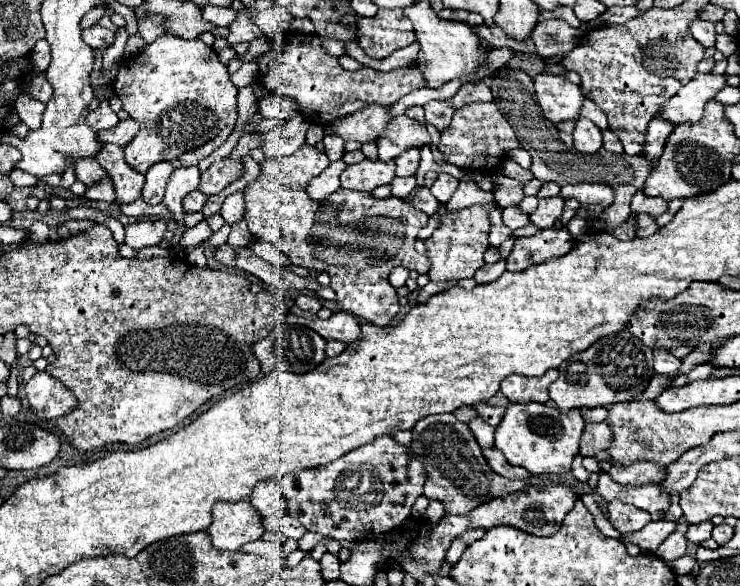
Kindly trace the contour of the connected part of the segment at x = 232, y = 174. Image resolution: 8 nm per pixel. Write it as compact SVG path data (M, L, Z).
M226 157L226 159L210 165L210 167L202 173L198 191L206 193L206 195L220 193L224 187L228 187L232 181L236 181L236 179L242 177L242 175L244 175L244 165L242 165L242 163L236 163L236 161L232 161L232 159Z

